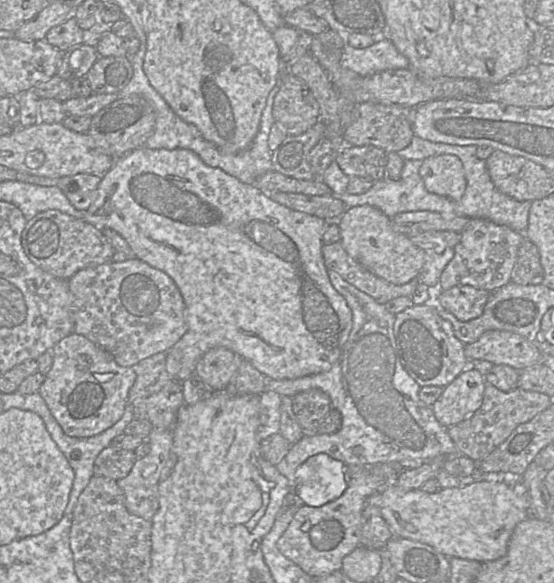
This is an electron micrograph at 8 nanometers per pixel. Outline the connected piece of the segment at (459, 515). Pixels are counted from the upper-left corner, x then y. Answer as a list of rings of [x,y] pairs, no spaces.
[[[481,480],[463,487],[443,488],[437,493],[422,489],[406,490],[392,483],[368,498],[377,506],[394,536],[430,545],[447,558],[461,558],[486,563],[503,557],[516,525],[528,518],[529,498],[521,483],[509,486],[504,481]]]

